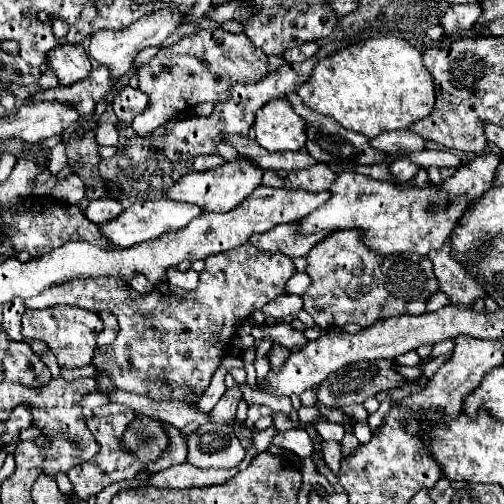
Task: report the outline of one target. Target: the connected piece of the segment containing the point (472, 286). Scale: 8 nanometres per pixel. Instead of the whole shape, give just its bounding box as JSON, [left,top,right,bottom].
[427,241,485,309]

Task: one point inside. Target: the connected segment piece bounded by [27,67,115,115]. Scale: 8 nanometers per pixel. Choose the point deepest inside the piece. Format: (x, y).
(84, 95)

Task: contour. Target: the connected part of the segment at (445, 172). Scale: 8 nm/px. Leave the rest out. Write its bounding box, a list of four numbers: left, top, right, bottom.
[425,167,455,185]

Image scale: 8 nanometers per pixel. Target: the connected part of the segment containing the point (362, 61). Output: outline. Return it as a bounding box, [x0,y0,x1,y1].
[297,37,435,137]

